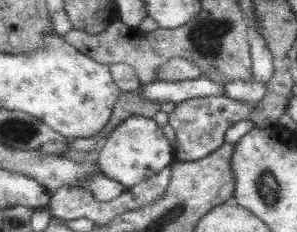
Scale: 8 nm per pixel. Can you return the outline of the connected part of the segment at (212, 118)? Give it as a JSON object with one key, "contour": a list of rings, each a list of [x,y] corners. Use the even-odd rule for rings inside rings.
{"contour":[[[225,94],[191,98],[190,100],[176,103],[174,110],[169,113],[168,121],[176,135],[176,145],[173,148],[173,162],[195,161],[214,152],[216,148],[225,143],[225,132],[233,124],[246,120],[258,103],[258,100],[251,100],[250,102],[232,100]]]}

